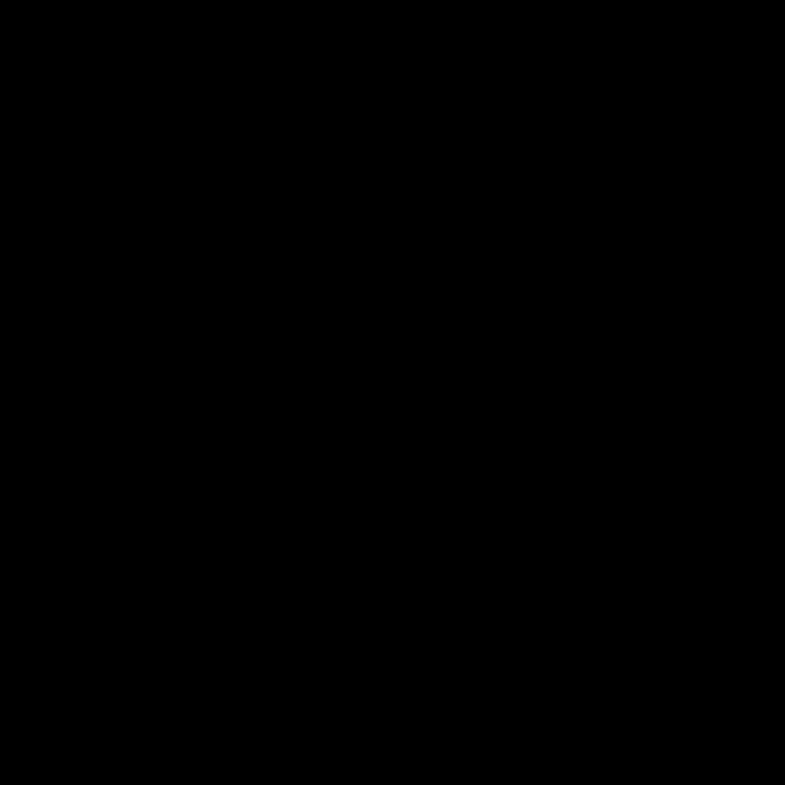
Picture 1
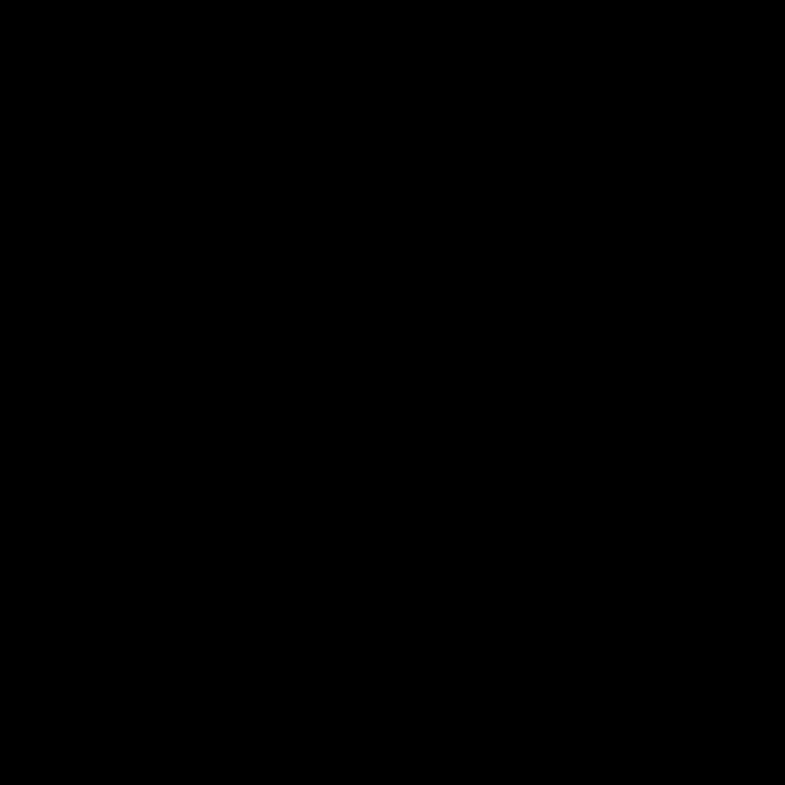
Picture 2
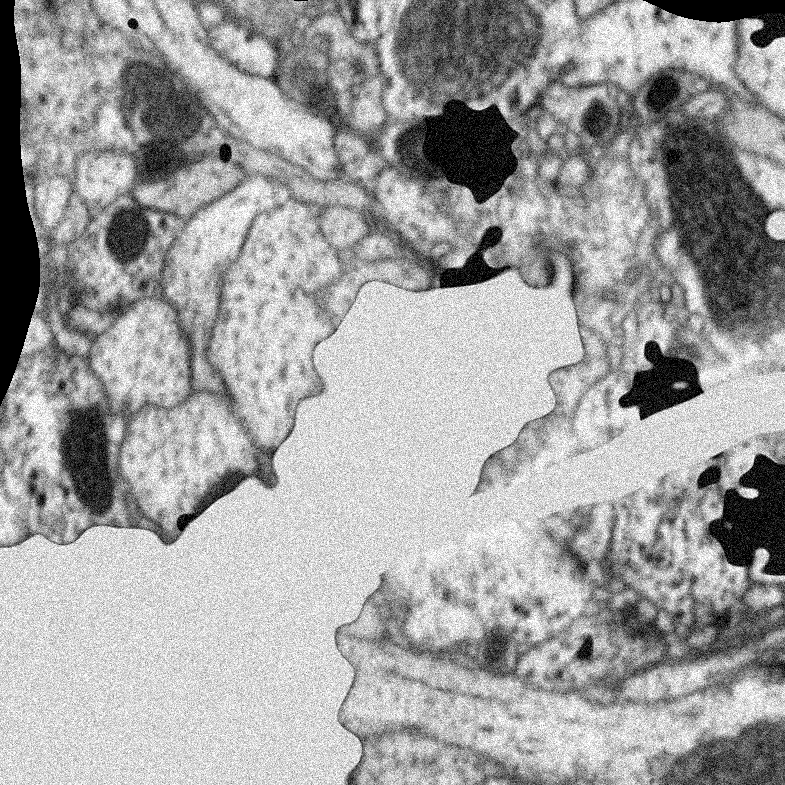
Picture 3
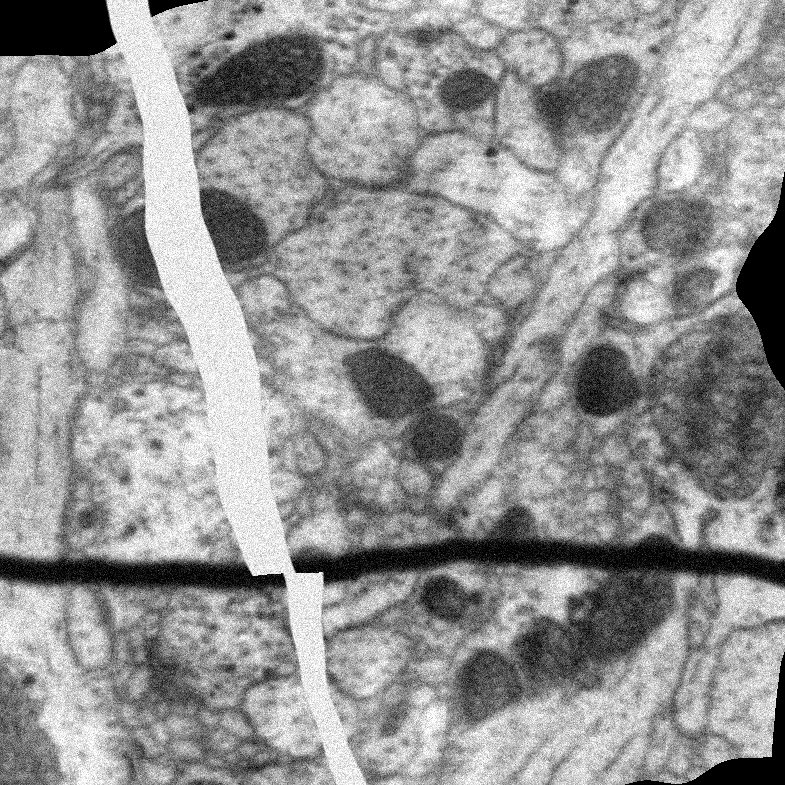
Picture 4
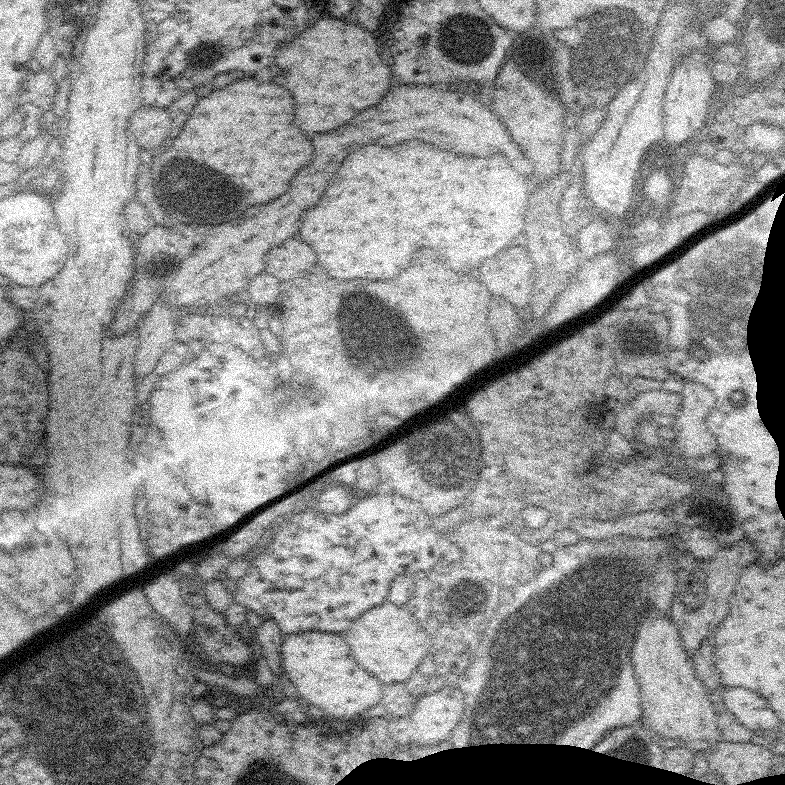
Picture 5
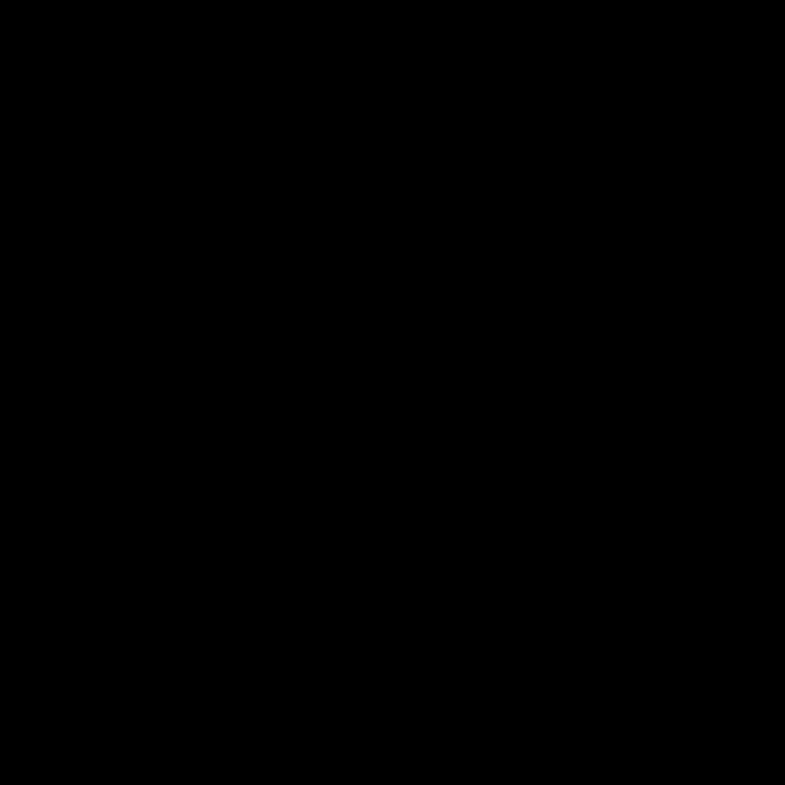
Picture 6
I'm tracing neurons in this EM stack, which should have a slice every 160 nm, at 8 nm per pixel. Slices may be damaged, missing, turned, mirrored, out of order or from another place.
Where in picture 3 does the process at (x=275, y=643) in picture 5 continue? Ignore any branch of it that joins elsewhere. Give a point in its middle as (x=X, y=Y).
(x=761, y=597)

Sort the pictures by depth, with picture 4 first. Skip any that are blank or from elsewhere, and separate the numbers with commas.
4, 3, 5

